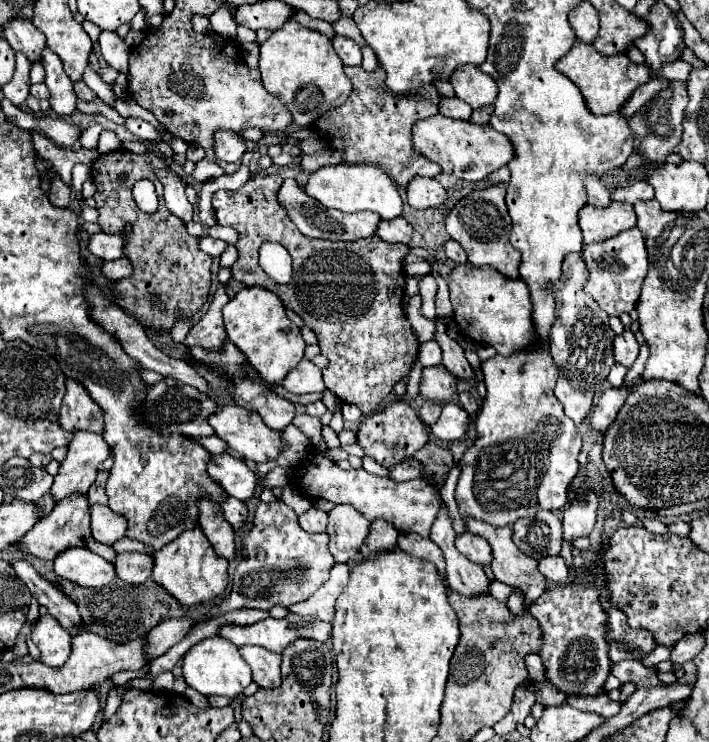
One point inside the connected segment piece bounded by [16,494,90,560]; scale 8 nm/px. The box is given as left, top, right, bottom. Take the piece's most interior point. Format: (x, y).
(67, 525)

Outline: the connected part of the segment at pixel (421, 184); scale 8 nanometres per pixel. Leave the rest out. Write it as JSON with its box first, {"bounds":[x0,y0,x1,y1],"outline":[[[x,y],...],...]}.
{"bounds":[406,178,446,208],"outline":[[[414,178],[406,192],[412,208],[438,208],[446,202],[446,190],[434,178]]]}

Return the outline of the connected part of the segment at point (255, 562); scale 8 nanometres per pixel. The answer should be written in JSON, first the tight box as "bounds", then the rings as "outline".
{"bounds":[206,500,334,618],"outline":[[[280,500],[260,502],[252,526],[242,538],[242,562],[234,572],[234,588],[224,602],[214,606],[206,618],[216,618],[228,610],[260,608],[270,610],[274,604],[292,606],[308,600],[326,580],[334,564],[328,550],[328,534],[308,534],[300,528],[296,512]]]}

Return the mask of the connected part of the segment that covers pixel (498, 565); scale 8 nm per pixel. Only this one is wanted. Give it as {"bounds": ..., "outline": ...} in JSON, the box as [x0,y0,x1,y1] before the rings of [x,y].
{"bounds":[466,520,546,600],"outline":[[[466,520],[468,530],[476,536],[482,536],[488,540],[490,548],[492,548],[492,572],[496,574],[496,580],[512,586],[512,588],[520,588],[520,592],[524,592],[524,596],[528,596],[528,600],[536,600],[544,590],[546,590],[546,578],[540,574],[538,570],[538,562],[532,560],[530,556],[524,556],[524,552],[520,552],[516,548],[516,544],[512,542],[512,528],[504,526],[504,528],[496,528],[488,522],[482,520]]]}

